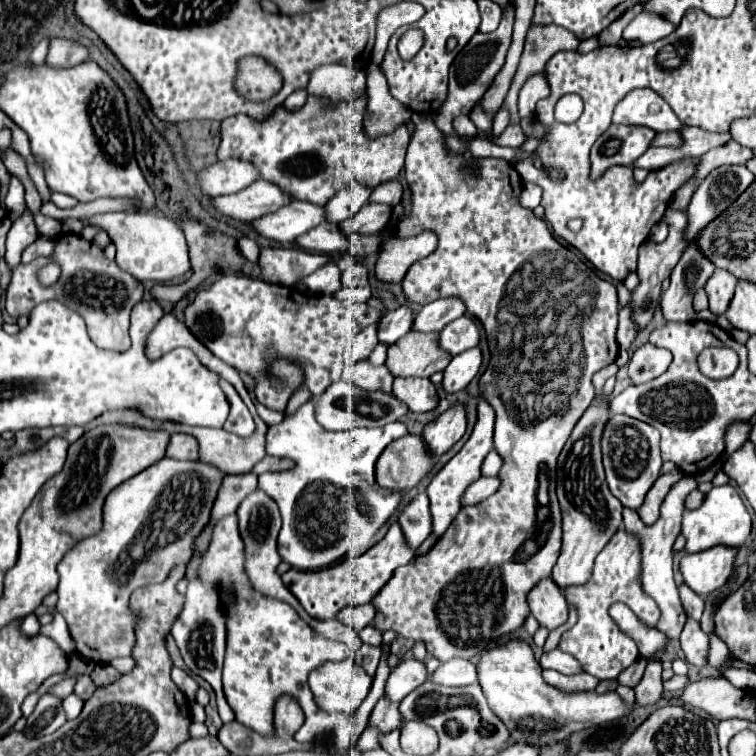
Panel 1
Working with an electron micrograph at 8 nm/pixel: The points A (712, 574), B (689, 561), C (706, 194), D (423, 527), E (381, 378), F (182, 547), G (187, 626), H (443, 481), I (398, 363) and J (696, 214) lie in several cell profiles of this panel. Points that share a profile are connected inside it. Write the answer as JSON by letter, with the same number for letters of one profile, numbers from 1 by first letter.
{"A":1,"B":1,"C":2,"D":3,"E":4,"F":5,"G":6,"H":7,"I":8,"J":2}

